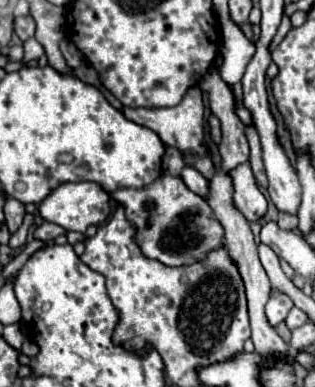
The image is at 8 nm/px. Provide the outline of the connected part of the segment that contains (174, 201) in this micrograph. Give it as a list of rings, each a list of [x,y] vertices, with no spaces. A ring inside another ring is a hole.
[[[162,174],[150,186],[134,190],[114,190],[110,198],[126,208],[128,220],[138,228],[138,244],[148,258],[156,258],[166,266],[184,266],[202,260],[210,250],[224,246],[224,230],[220,222],[212,216],[212,208],[194,192],[190,192],[178,176]],[[154,202],[156,210],[146,212],[144,204]]]

